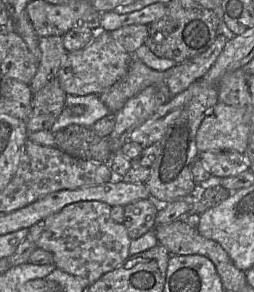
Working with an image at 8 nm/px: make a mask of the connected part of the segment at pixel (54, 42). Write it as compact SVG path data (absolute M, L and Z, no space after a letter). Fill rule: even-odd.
M61 36L40 37L39 48L41 58L37 72L29 84L32 93L42 89L51 80L57 80L58 72L67 54Z

